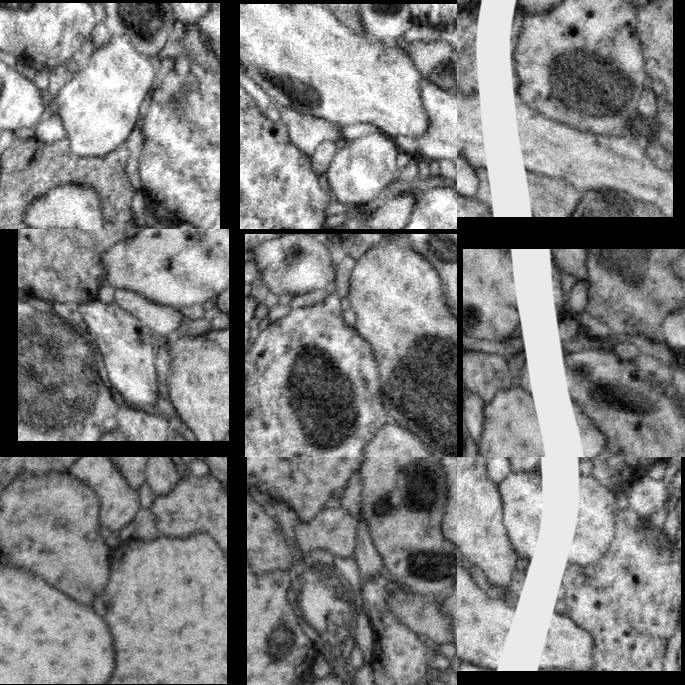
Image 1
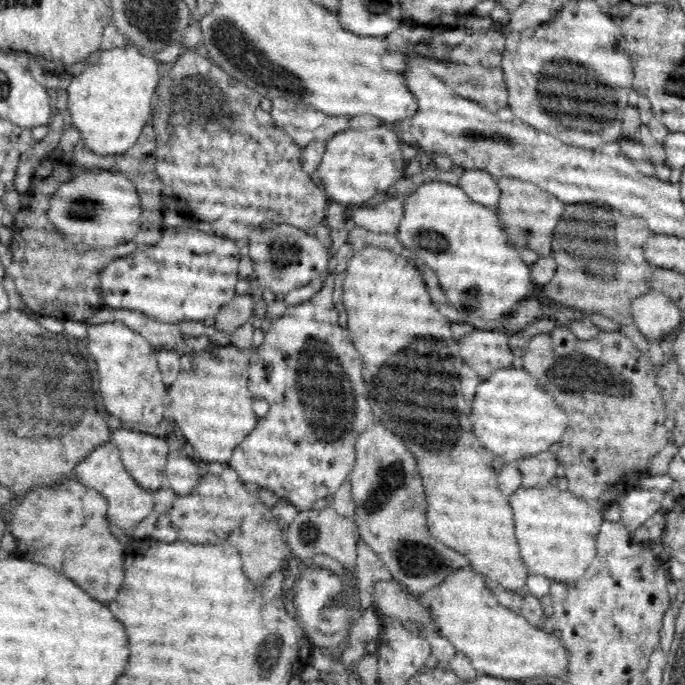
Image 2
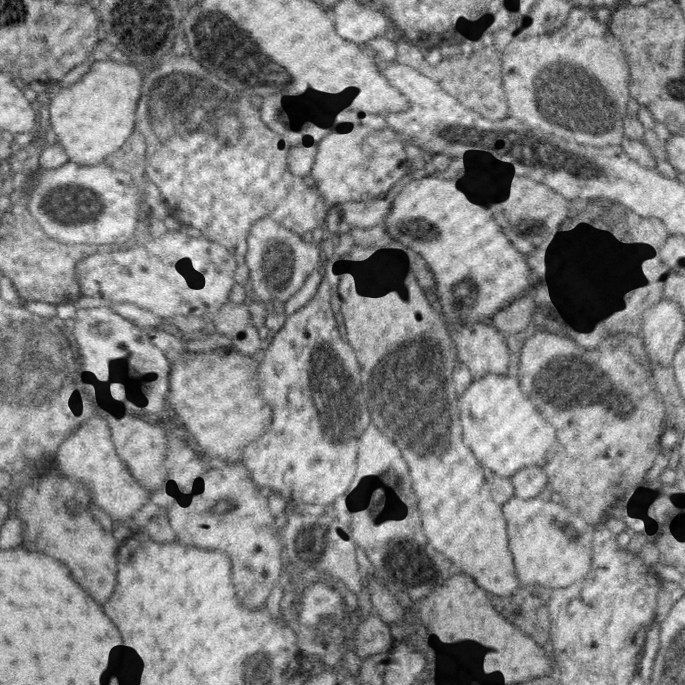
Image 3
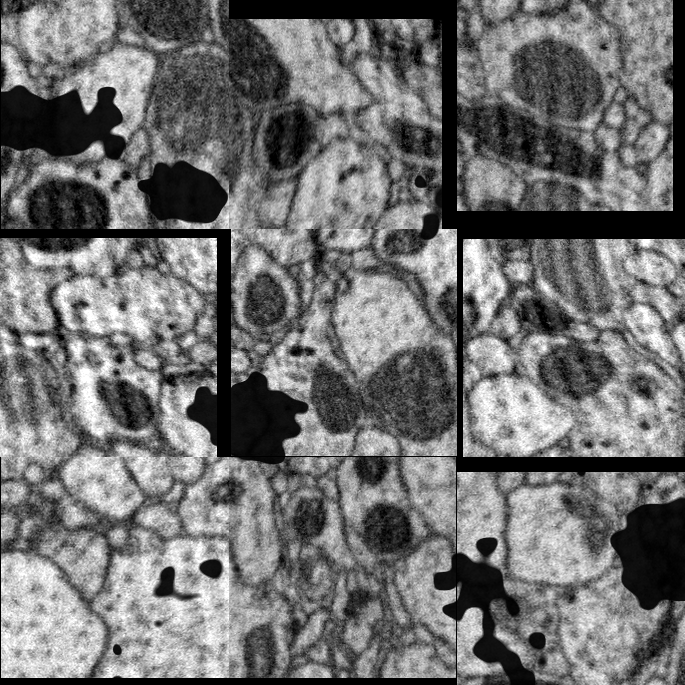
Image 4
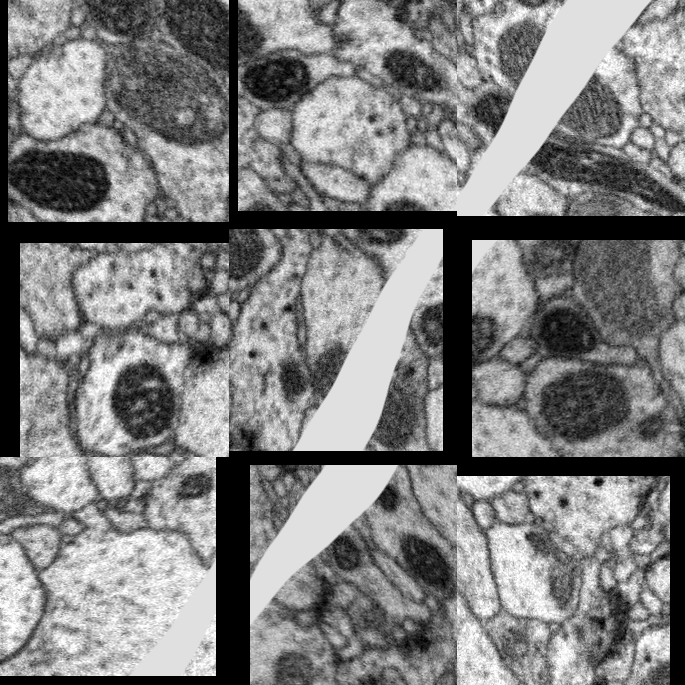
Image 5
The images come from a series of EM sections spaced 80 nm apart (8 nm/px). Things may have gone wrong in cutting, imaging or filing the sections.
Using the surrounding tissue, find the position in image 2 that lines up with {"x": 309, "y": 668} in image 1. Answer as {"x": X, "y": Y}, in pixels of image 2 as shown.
{"x": 306, "y": 667}

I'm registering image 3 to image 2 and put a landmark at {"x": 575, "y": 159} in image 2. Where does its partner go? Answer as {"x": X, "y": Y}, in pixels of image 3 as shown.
{"x": 585, "y": 160}

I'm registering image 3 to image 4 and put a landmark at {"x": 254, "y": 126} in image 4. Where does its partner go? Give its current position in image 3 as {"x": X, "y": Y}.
{"x": 250, "y": 104}

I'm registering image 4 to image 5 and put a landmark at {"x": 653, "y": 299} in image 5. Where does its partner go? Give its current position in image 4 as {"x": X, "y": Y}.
{"x": 604, "y": 289}

